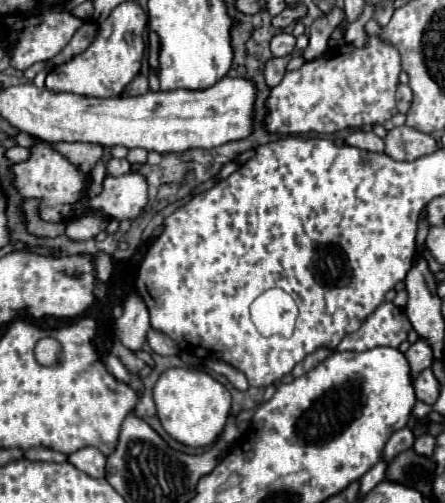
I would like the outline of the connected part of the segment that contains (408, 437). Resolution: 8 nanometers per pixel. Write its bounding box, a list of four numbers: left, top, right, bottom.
[382,428,416,462]

